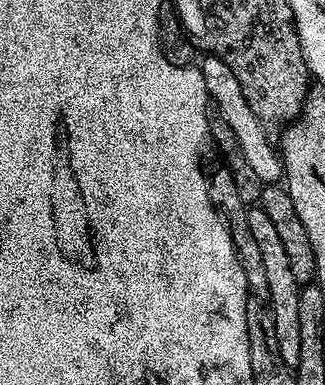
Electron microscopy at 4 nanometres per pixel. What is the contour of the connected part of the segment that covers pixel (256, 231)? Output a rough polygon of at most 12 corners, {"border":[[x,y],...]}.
{"border":[[260,206],[247,210],[268,277],[280,358],[300,362],[300,286],[280,233]]}

